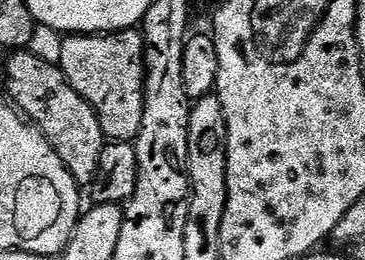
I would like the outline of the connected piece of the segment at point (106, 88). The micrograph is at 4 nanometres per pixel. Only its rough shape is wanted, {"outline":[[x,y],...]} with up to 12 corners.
{"outline":[[139,30],[65,34],[59,64],[105,140],[144,112]]}

